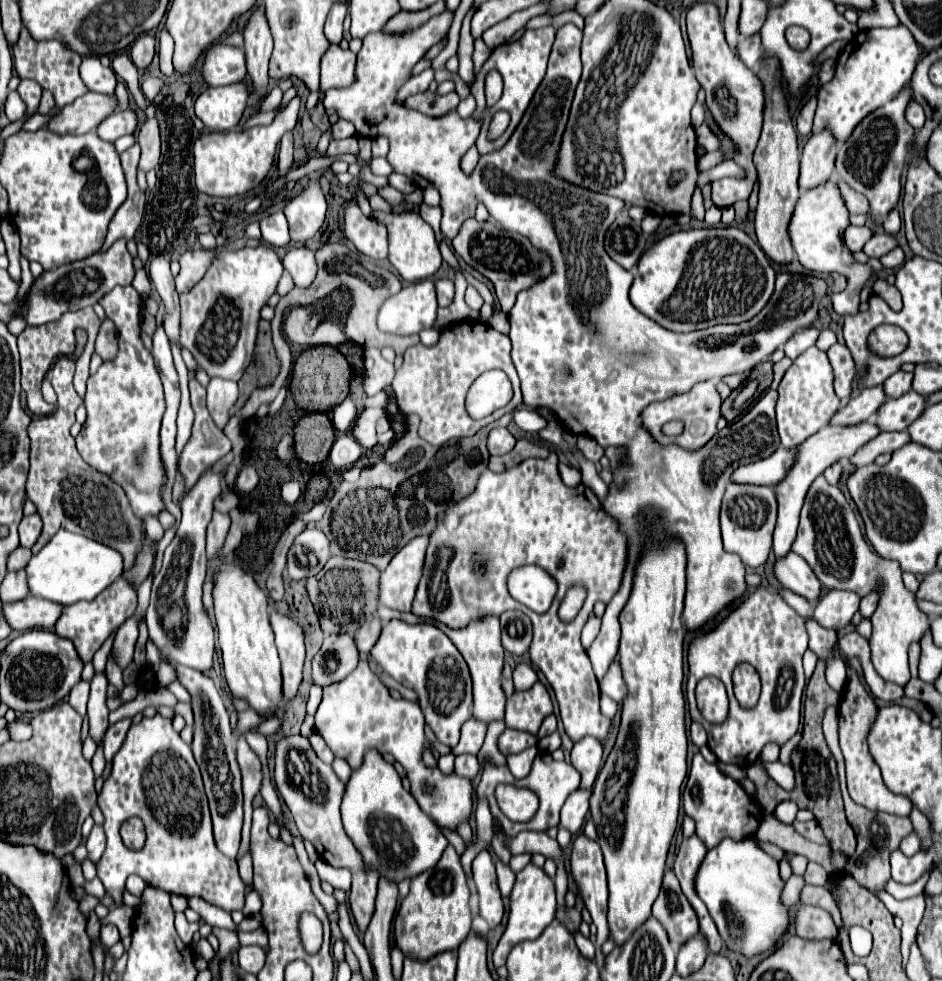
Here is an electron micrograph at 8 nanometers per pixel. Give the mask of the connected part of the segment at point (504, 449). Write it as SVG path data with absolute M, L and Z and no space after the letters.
M495 428L489 434L489 452L493 456L509 454L515 448L515 444L517 444L517 440L515 440L515 436L507 428Z

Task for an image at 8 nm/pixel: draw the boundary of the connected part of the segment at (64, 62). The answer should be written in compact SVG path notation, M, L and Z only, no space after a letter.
M23 28L19 34L19 40L13 44L13 66L17 70L19 78L31 78L37 80L41 84L41 88L49 90L55 96L55 102L59 108L63 108L65 104L73 104L79 96L87 94L87 86L83 84L83 80L79 78L79 64L81 64L81 56L67 48L67 44L63 44L61 40L45 40L45 42L37 42L33 40L33 36Z

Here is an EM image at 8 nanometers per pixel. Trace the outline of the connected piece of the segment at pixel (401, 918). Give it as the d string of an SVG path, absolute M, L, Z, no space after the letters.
M449 844L437 866L421 872L411 880L411 890L403 898L395 920L393 938L395 946L411 960L431 960L433 956L455 950L471 932L471 908L469 908L469 888L459 864L459 854Z

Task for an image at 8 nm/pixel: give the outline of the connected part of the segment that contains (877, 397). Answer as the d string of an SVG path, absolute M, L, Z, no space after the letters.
M883 384L863 388L857 396L853 396L845 406L839 408L839 412L833 416L831 424L841 424L841 426L851 426L865 422L877 414L877 410L889 400L889 396L883 390Z

